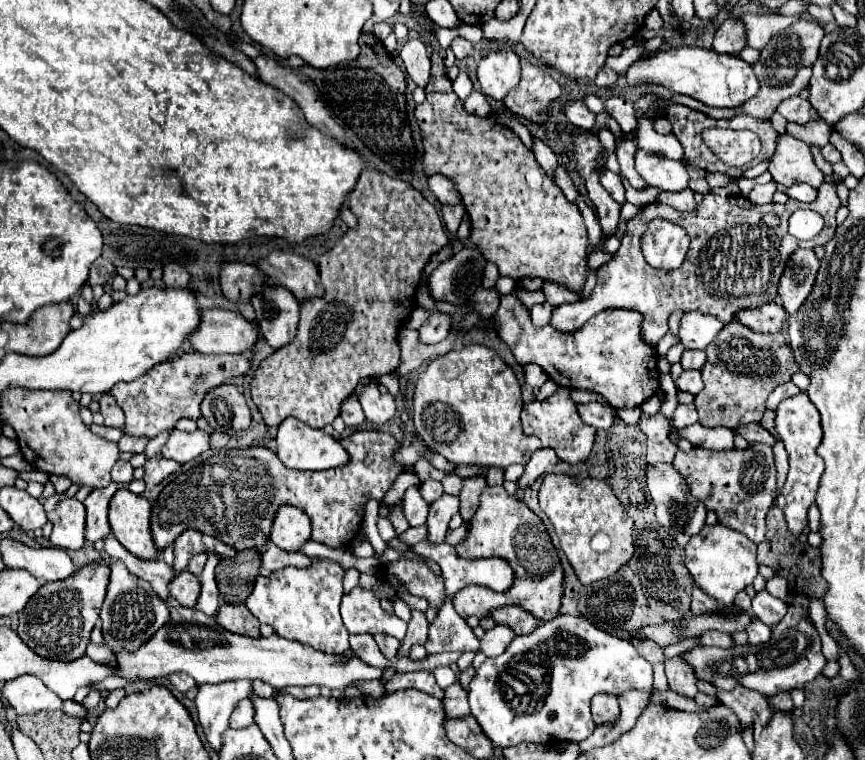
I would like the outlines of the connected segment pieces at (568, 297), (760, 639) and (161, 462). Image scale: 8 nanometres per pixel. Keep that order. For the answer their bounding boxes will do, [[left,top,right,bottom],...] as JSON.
[[543,281,579,307],[745,619,771,645],[145,455,181,489]]

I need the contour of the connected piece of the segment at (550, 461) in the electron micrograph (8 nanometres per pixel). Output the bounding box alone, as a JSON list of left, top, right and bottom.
[519,447,559,487]

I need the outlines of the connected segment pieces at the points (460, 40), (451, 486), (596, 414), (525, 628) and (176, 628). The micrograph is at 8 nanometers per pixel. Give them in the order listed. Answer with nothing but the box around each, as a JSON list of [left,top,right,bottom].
[[451,37,473,59],[441,473,463,495],[577,403,615,429],[491,607,541,635],[117,603,383,691]]

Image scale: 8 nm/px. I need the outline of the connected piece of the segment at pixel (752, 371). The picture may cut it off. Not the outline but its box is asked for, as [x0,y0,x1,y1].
[695,321,799,429]

